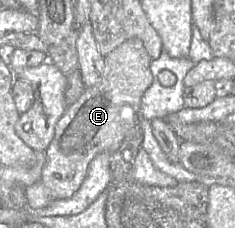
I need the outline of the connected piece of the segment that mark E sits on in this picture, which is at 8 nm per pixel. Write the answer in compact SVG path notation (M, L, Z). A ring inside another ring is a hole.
M140 39L126 40L104 57L102 80L86 88L80 98L67 107L45 150L46 163L40 179L54 200L72 197L83 183L94 157L103 152L112 155L131 126L139 120L142 97L153 81L151 62L152 58Z

